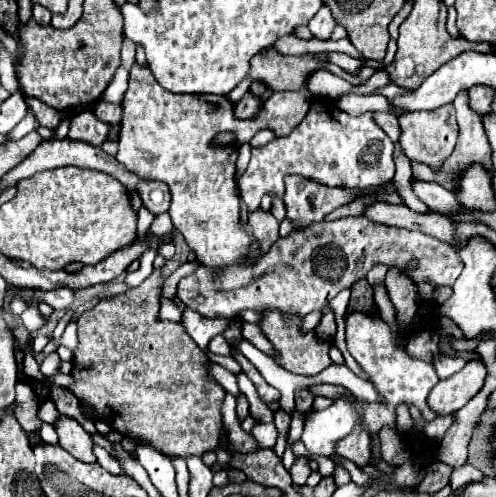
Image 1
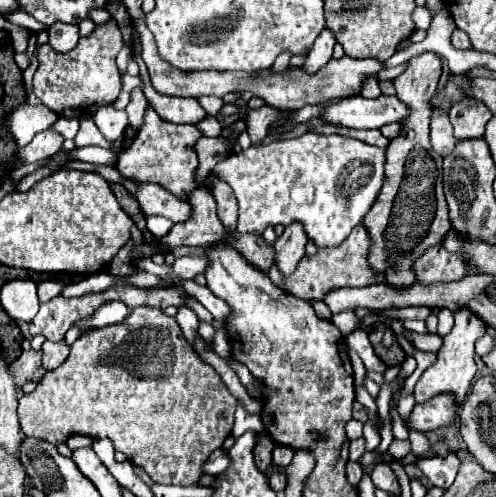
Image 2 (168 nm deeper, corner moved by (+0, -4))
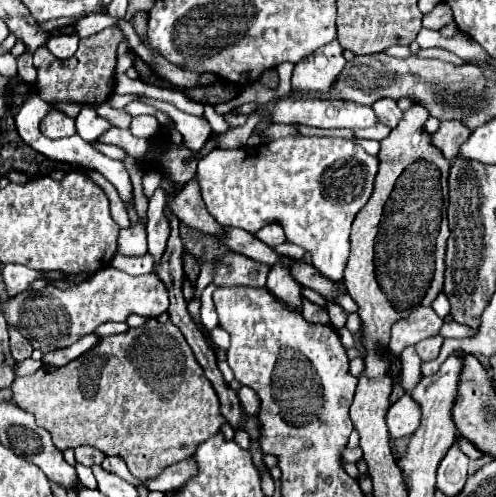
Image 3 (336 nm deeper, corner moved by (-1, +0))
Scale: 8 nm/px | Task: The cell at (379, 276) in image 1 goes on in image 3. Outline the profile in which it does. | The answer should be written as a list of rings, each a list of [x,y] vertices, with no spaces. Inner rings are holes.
[[[439,335],[425,339],[423,345],[417,345],[417,355],[419,355],[423,361],[433,361],[433,359],[437,359],[437,355],[439,355],[441,343],[443,343],[443,337],[439,337]]]

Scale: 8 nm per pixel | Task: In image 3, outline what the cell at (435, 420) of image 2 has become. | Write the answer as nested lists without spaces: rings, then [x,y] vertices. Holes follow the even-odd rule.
[[[403,395],[389,407],[385,421],[391,439],[407,437],[419,427],[419,405],[409,395]]]

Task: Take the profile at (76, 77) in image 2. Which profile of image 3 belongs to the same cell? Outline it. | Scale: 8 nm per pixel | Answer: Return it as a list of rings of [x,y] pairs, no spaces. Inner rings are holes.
[[[107,27],[87,39],[79,41],[79,49],[71,59],[55,59],[47,49],[37,49],[33,55],[37,69],[37,93],[47,103],[75,101],[79,105],[101,105],[113,95],[115,81],[115,59],[117,45],[121,43],[123,33],[119,27]]]

